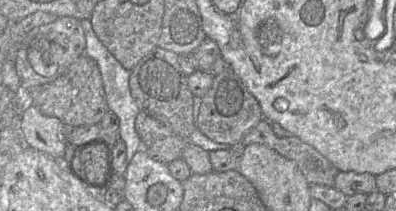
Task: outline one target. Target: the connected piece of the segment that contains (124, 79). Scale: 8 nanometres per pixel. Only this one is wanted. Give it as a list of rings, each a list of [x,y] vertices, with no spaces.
[[[82,19],[80,20],[80,23],[86,39],[85,55],[96,61],[102,76],[108,110],[115,113],[119,119],[120,139],[126,145],[126,156],[128,165],[136,152],[139,149],[144,148],[143,143],[135,129],[135,120],[137,114],[140,112],[140,109],[135,99],[131,95],[129,85],[130,71],[125,69],[122,64],[101,43],[93,30],[90,19]]]

